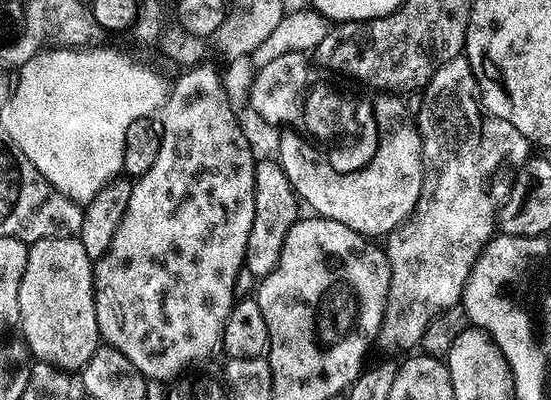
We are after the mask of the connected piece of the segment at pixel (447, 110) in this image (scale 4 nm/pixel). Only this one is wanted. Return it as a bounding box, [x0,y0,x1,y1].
[378,55,532,349]

